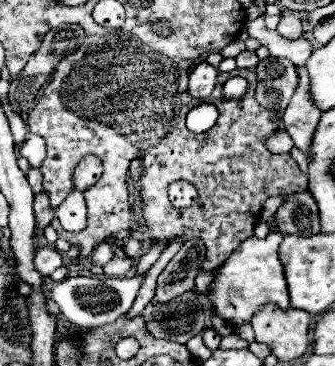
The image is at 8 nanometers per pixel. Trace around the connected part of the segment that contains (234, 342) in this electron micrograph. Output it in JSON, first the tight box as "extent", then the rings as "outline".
{"extent":[221,334,249,350],"outline":[[[229,334],[229,336],[225,336],[223,340],[221,340],[221,348],[235,348],[235,350],[241,350],[241,348],[247,348],[249,346],[249,342],[247,340],[243,340],[239,334]]]}

